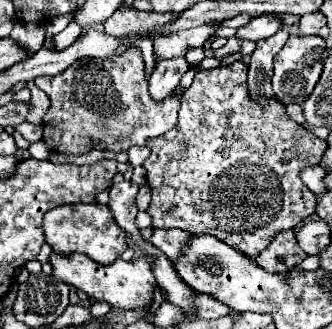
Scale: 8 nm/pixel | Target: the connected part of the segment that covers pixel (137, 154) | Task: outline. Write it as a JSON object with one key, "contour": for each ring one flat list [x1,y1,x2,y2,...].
{"contour":[[146,145,144,147,132,147,132,149,128,149,128,157,130,157,130,165,142,165,146,159,148,159,148,155,150,155,150,151,146,149]]}

